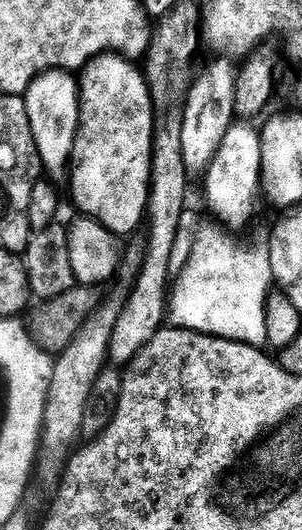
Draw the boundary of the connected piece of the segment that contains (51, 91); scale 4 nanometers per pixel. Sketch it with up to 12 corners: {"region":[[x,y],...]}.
{"region":[[44,73],[24,94],[43,167],[69,165],[77,79]]}

